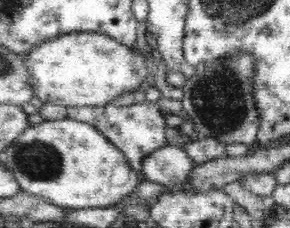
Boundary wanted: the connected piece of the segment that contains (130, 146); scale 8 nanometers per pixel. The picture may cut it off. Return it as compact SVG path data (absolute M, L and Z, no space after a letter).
M145 100L141 105L126 105L126 107L80 107L68 109L70 118L89 123L96 130L100 131L107 139L116 146L122 154L127 157L127 162L134 171L140 171L142 160L145 155L158 151L160 147L166 147L166 122L164 115L156 104Z

